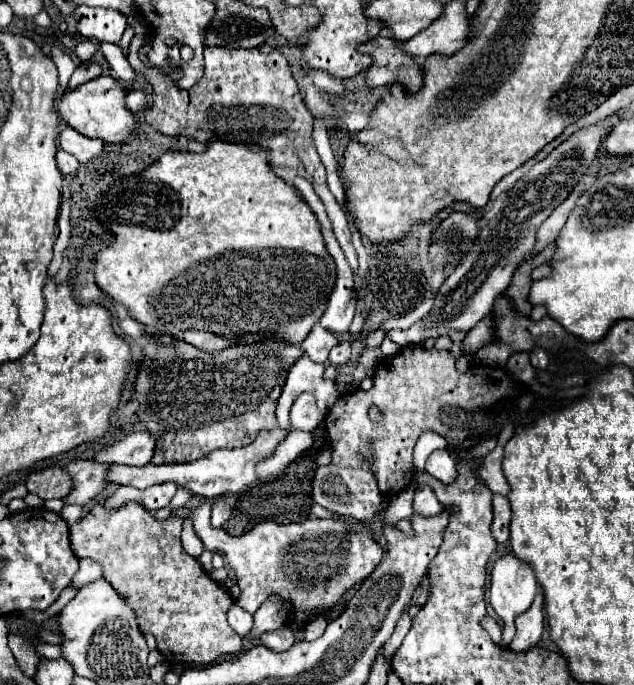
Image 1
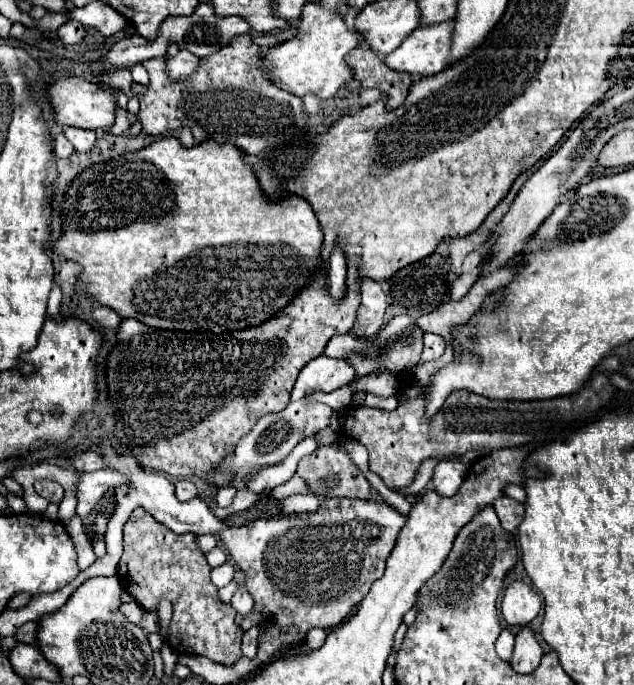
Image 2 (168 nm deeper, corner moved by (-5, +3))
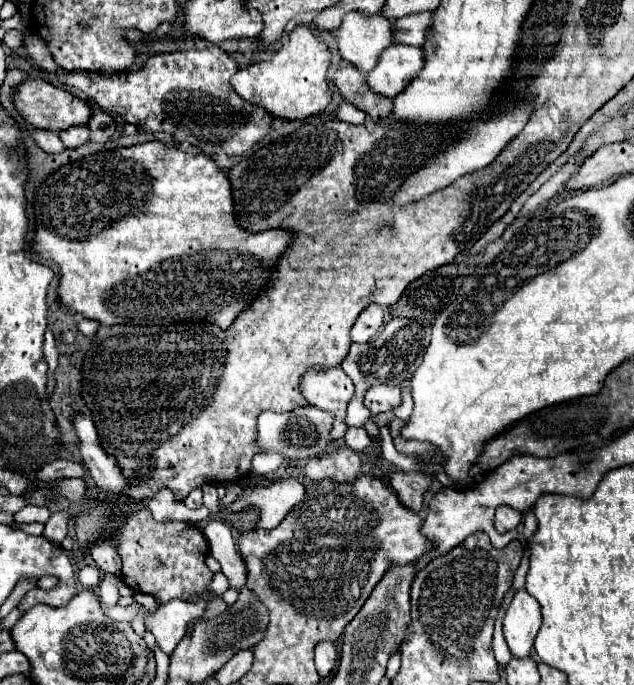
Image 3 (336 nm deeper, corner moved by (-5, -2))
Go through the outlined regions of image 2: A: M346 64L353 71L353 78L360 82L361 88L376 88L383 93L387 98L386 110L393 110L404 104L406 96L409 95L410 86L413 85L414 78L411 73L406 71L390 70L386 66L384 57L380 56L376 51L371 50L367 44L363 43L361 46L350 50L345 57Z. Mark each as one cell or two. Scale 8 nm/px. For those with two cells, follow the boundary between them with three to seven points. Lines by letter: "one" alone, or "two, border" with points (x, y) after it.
A: one

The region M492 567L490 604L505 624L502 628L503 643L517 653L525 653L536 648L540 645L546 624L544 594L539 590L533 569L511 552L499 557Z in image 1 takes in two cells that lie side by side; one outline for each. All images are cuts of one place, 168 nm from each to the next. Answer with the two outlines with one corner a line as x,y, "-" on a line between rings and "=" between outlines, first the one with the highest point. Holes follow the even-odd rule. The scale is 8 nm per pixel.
511,552
501,558
499,557
492,567
490,604
493,607
493,610
495,610
494,612
499,616
498,618
505,624
502,628
502,637
503,643
505,646
508,646
516,633
516,619
533,605
539,587
531,566
523,563
522,560
519,560
=
538,591
533,605
529,610
516,619
516,633
513,640
506,646
508,649
517,653
525,653
540,645
542,635
544,635
545,613
544,613
544,594

